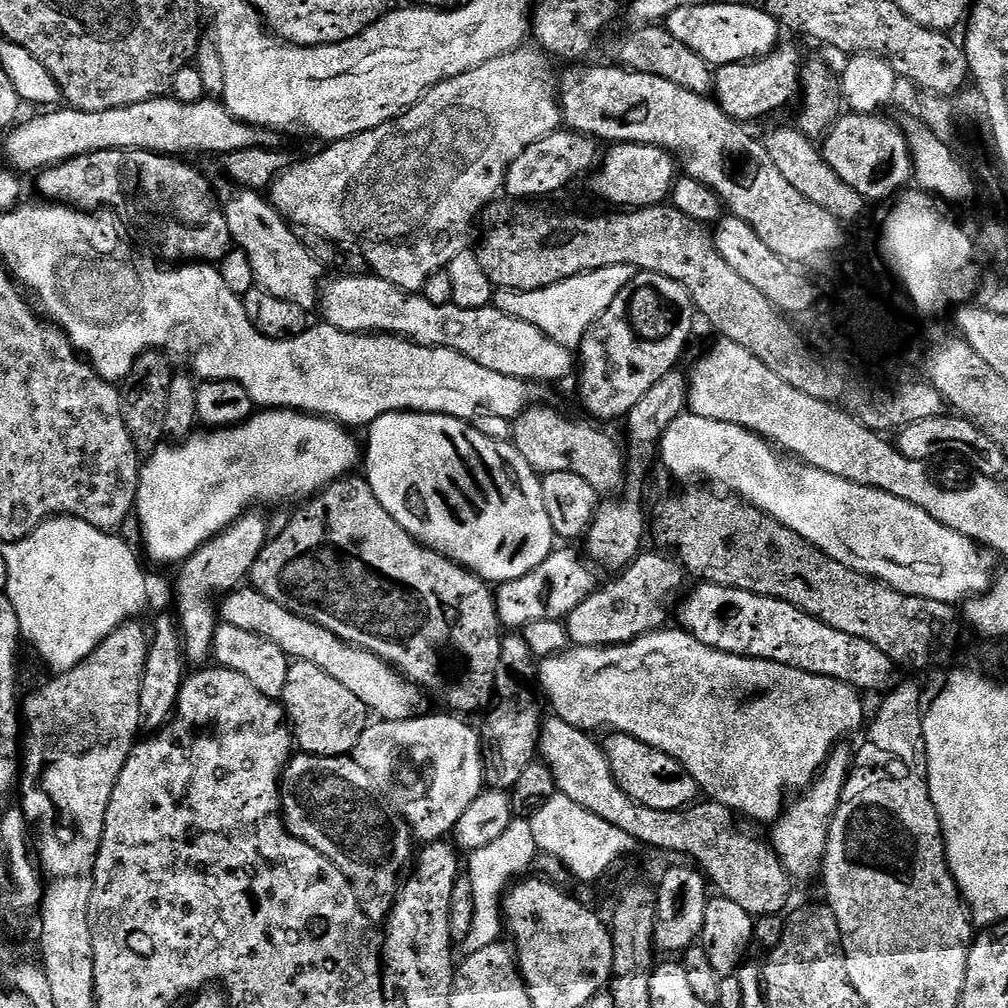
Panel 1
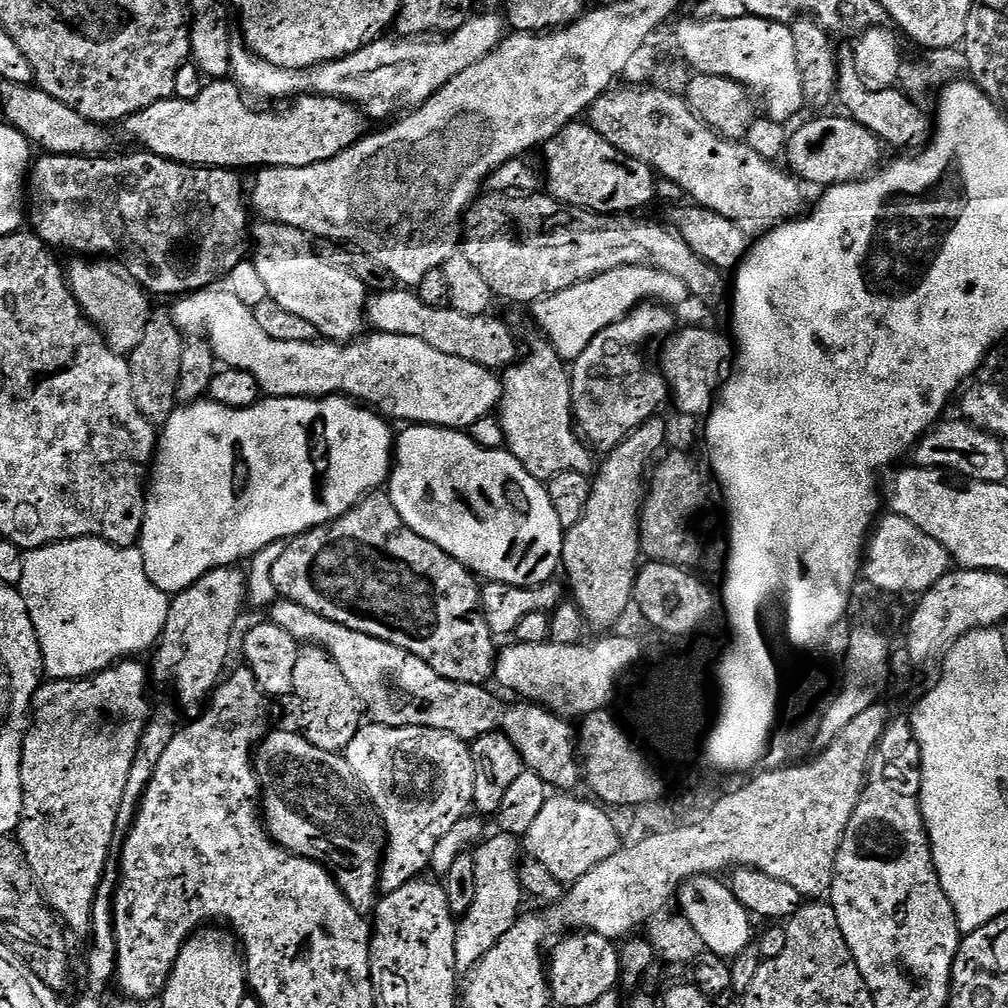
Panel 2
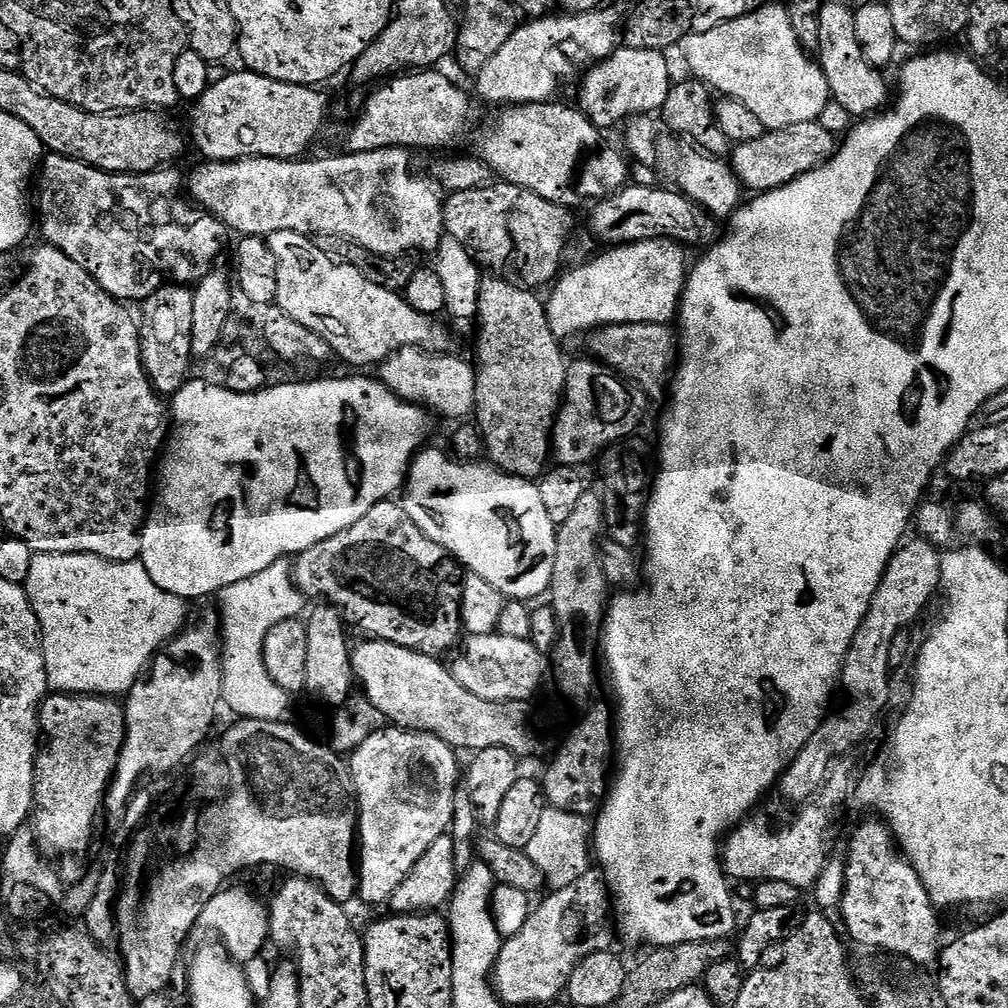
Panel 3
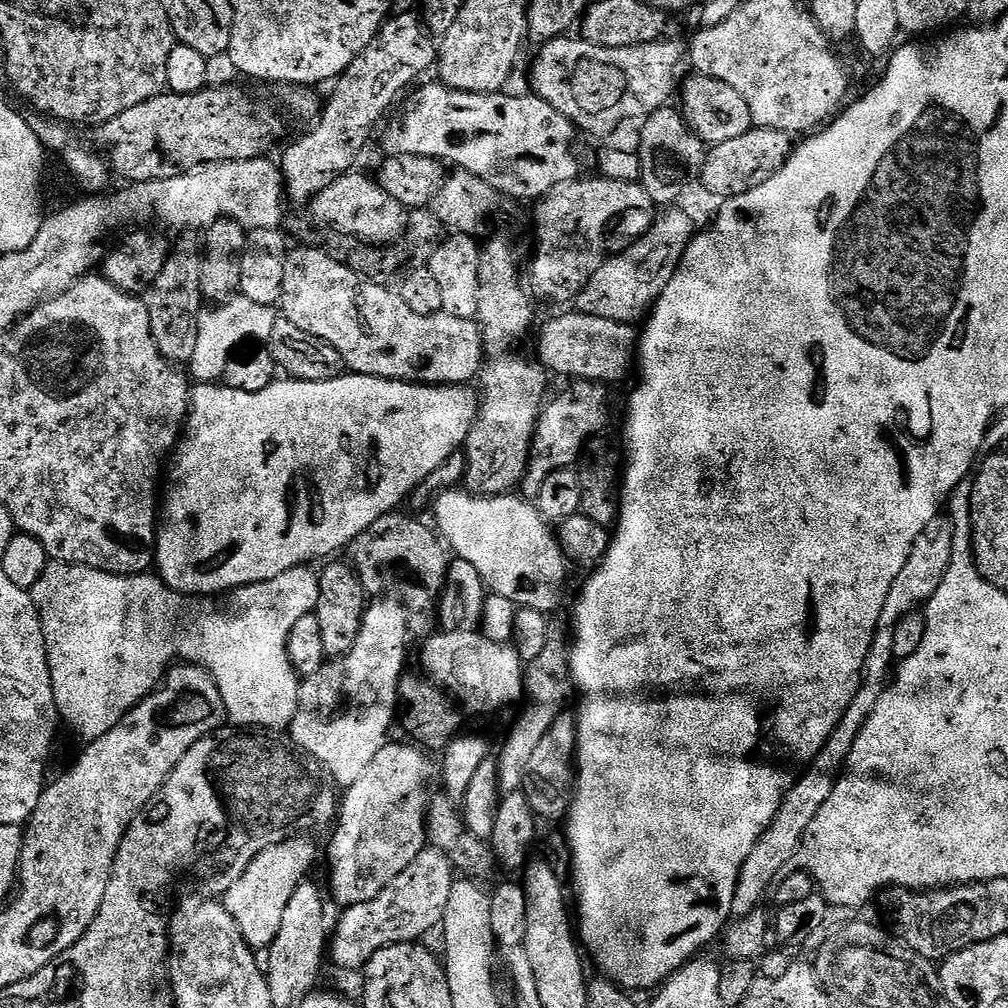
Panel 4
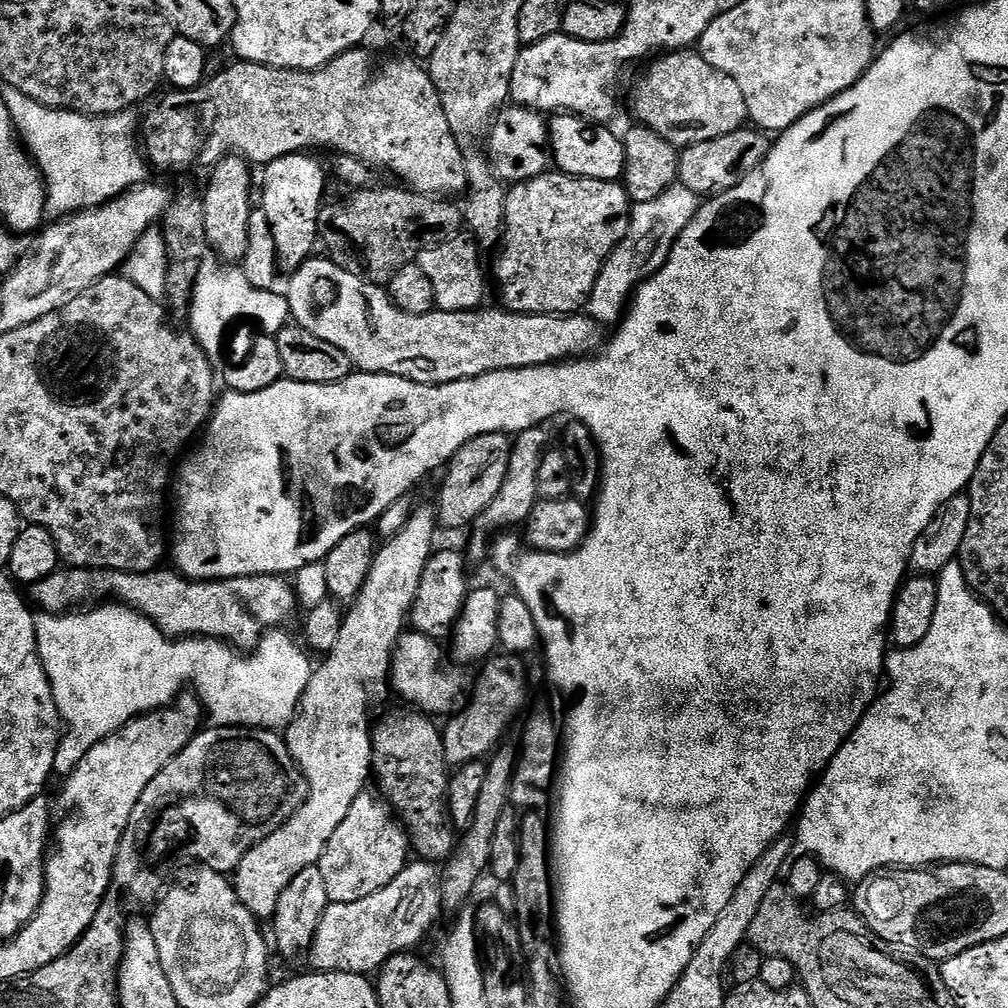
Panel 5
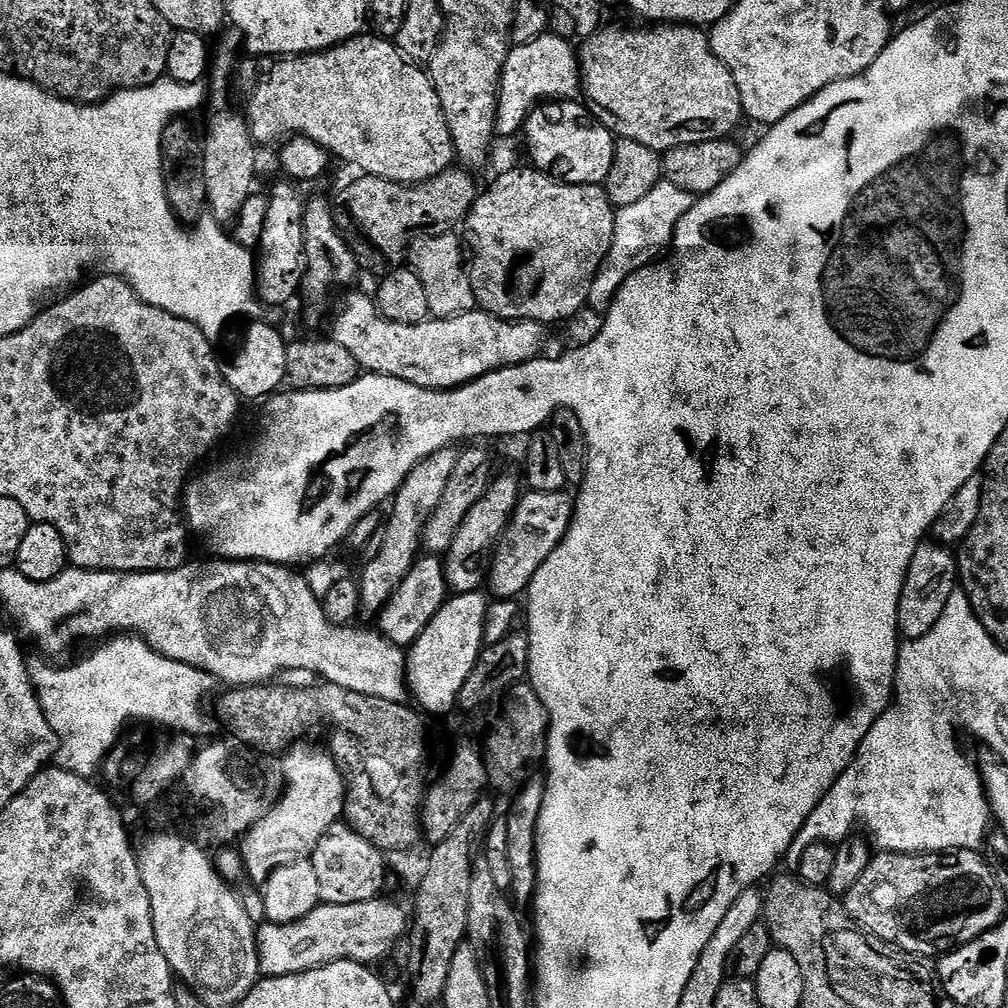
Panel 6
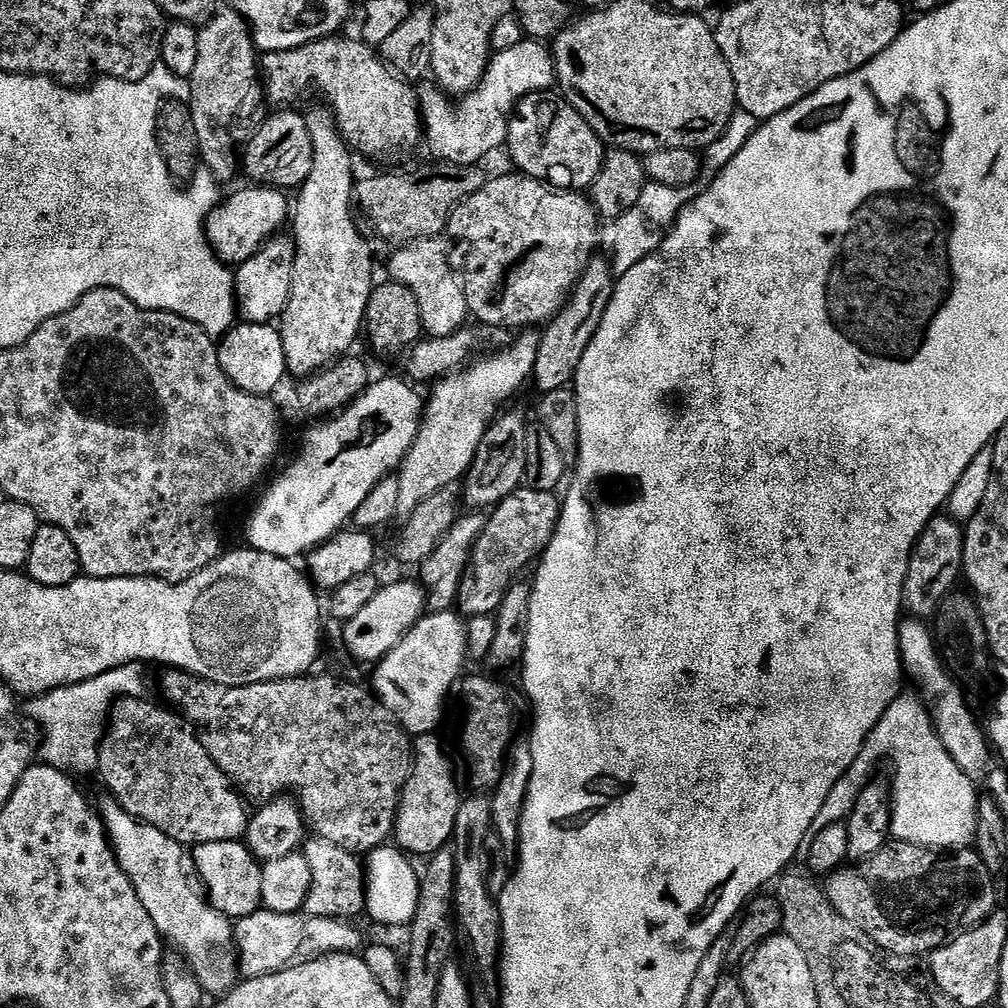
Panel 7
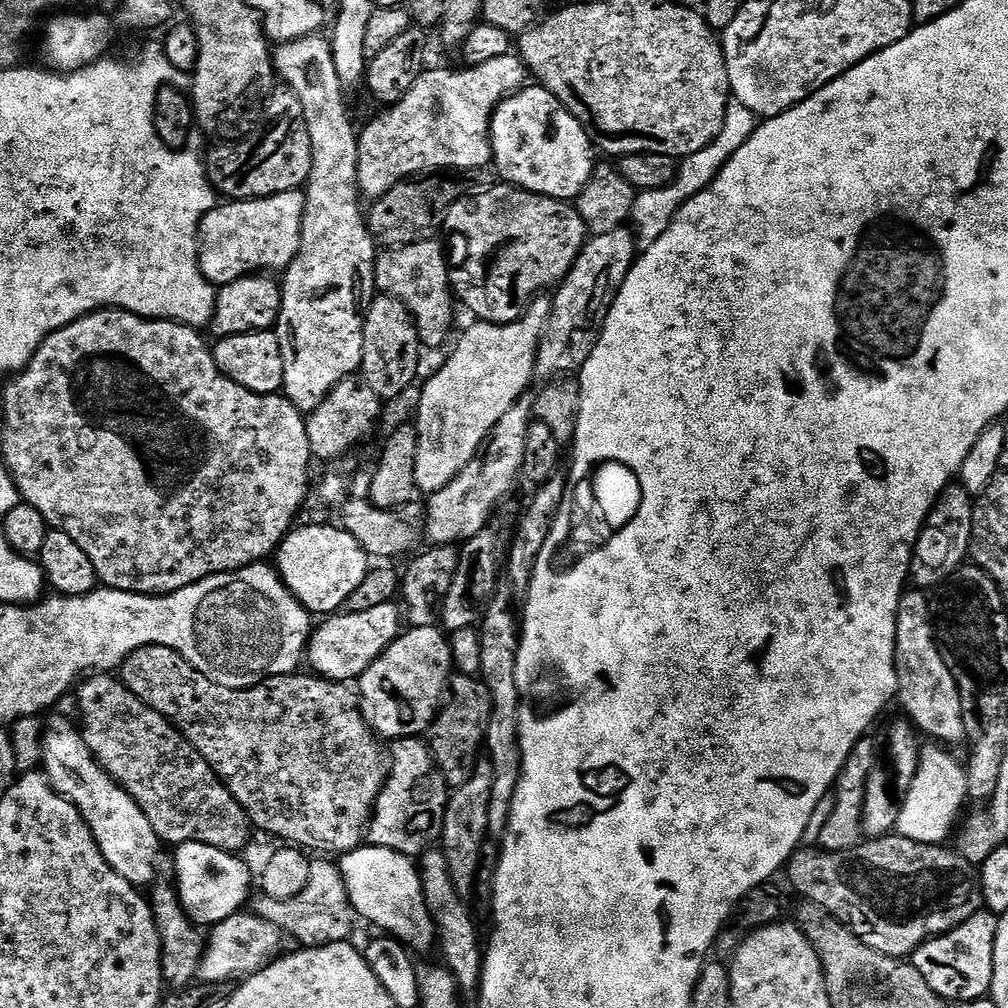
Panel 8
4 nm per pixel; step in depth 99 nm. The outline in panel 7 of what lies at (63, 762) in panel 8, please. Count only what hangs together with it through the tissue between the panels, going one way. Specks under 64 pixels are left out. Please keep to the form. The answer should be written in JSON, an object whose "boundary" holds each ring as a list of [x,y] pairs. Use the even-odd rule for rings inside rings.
{"boundary":[[[113,798],[105,799],[98,804],[100,821],[104,823],[120,868],[130,878],[142,906],[146,906],[146,914],[150,914],[150,922],[154,922],[167,947],[183,956],[205,993],[223,997],[241,979],[236,930],[233,921],[211,904],[192,852],[160,829],[136,820]]]}

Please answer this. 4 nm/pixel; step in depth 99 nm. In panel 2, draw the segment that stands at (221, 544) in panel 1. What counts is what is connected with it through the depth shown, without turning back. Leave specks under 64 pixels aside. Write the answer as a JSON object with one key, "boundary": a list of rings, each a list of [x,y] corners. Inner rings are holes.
{"boundary":[[[236,566],[216,568],[171,597],[166,626],[151,653],[150,672],[155,683],[172,684],[184,704],[207,701],[229,667],[232,631],[246,605],[246,576],[240,570]]]}

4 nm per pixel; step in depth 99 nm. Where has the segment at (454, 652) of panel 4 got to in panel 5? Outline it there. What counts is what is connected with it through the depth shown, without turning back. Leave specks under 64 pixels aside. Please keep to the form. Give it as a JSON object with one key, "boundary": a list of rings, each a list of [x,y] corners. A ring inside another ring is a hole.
{"boundary":[[[406,630],[402,635],[398,638],[398,642],[396,643],[396,650],[392,653],[392,670],[390,673],[390,688],[392,684],[392,688],[397,692],[398,695],[401,696],[402,699],[405,700],[405,705],[411,706],[413,709],[419,710],[421,713],[427,714],[432,718],[441,718],[440,716],[444,716],[443,718],[448,718],[453,715],[465,703],[466,700],[466,684],[464,688],[464,676],[460,672],[455,672],[452,668],[447,668],[444,665],[444,652],[440,649],[441,645],[437,643],[437,641],[432,640],[428,636],[423,636],[422,633],[415,630]]]}

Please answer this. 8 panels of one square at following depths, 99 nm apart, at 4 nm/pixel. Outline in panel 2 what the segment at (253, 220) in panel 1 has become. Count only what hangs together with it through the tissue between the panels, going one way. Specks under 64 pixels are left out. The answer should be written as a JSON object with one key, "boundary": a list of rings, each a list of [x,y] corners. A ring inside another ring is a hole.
{"boundary":[[[267,222],[257,225],[257,228],[255,225],[251,229],[250,240],[254,245],[254,262],[258,266],[262,282],[266,285],[269,300],[278,302],[278,306],[290,310],[290,314],[298,314],[298,318],[306,318],[306,322],[314,325],[323,339],[333,342],[357,339],[365,331],[363,328],[366,328],[366,309],[370,299],[367,286],[350,269],[343,268],[340,264],[331,264],[326,257],[319,256],[312,249],[313,241],[297,228]]]}

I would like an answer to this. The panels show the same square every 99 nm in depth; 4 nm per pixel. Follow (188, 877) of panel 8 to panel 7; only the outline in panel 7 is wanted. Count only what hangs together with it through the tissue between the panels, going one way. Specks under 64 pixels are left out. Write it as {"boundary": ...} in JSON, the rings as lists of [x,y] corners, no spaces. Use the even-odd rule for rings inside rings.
{"boundary":[[[243,841],[197,844],[192,857],[212,905],[231,920],[248,917],[261,909],[262,866]]]}

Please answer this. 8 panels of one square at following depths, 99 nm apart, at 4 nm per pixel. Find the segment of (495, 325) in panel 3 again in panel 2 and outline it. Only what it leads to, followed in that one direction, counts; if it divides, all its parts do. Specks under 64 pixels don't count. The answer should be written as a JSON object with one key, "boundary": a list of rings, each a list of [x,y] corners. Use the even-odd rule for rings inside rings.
{"boundary":[[[539,338],[528,348],[528,353],[521,355],[516,363],[503,369],[502,387],[498,415],[500,425],[504,431],[504,442],[507,451],[511,452],[518,462],[535,480],[547,482],[558,474],[577,472],[591,477],[594,472],[594,452],[582,439],[577,426],[576,418],[572,414],[572,377],[569,365],[556,352],[556,347],[548,343],[547,339]]]}

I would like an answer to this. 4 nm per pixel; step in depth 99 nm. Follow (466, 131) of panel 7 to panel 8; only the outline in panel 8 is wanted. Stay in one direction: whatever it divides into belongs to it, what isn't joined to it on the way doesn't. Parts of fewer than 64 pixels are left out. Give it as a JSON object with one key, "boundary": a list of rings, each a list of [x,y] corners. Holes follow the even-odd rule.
{"boundary":[[[509,54],[507,56],[499,56],[498,58],[490,58],[481,64],[464,66],[461,72],[451,72],[448,68],[432,68],[425,70],[419,78],[414,82],[414,86],[410,86],[407,94],[391,105],[381,116],[376,116],[369,122],[365,128],[359,129],[358,135],[358,182],[360,183],[360,195],[369,201],[377,200],[382,194],[386,194],[395,184],[401,184],[403,180],[415,177],[417,174],[432,174],[437,170],[451,170],[454,168],[486,168],[492,164],[492,116],[496,113],[496,107],[502,103],[507,96],[513,92],[519,92],[525,87],[526,81],[529,79],[530,73],[527,65],[520,59],[519,55]]]}

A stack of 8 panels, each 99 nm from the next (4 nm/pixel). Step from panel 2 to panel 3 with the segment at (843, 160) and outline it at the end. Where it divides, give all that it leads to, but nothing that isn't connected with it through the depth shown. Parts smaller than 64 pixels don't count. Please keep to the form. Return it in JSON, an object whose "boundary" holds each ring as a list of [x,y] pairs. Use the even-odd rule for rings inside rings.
{"boundary":[[[798,122],[798,126],[765,130],[758,138],[754,138],[754,142],[736,144],[730,152],[732,172],[752,194],[772,192],[802,174],[813,172],[827,164],[838,147],[838,140],[832,137],[831,130],[822,125],[820,122]]]}

